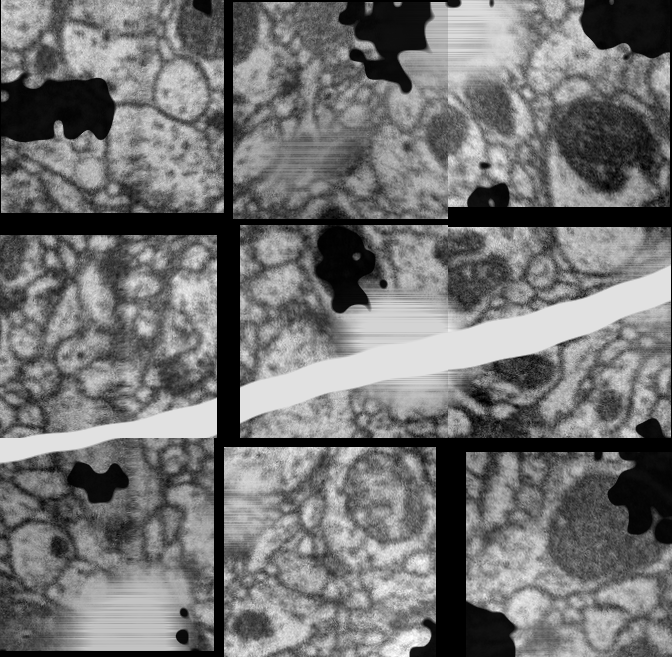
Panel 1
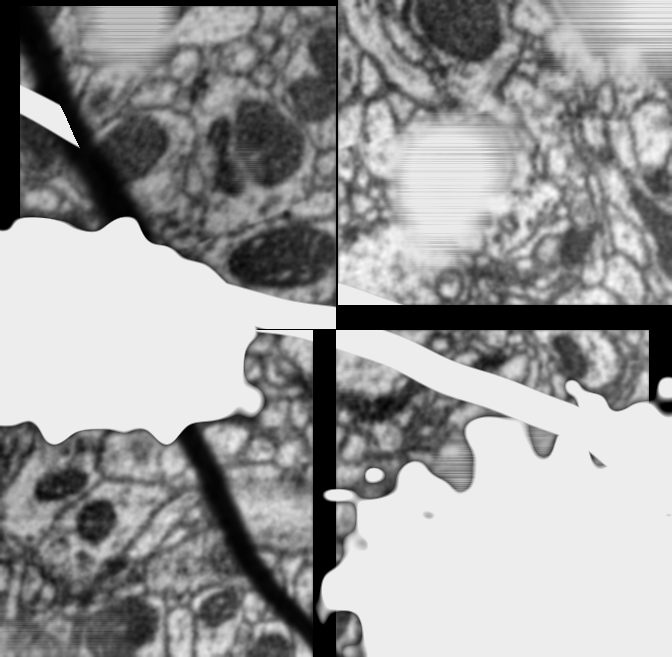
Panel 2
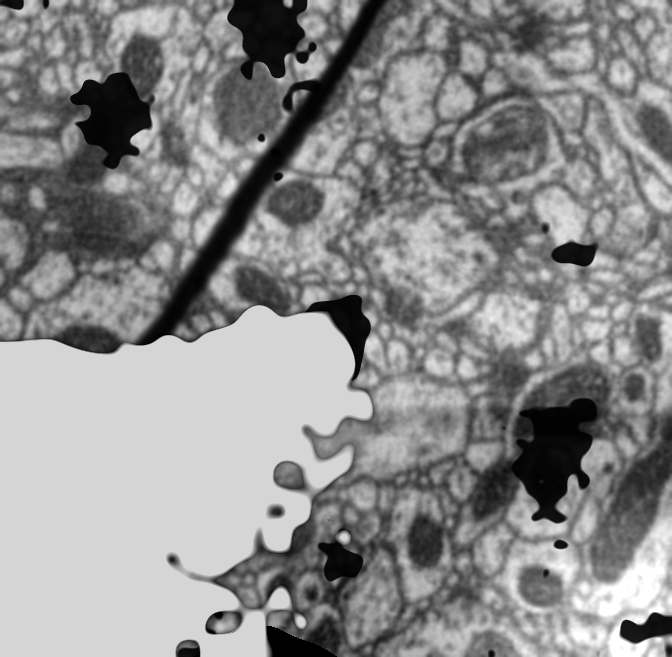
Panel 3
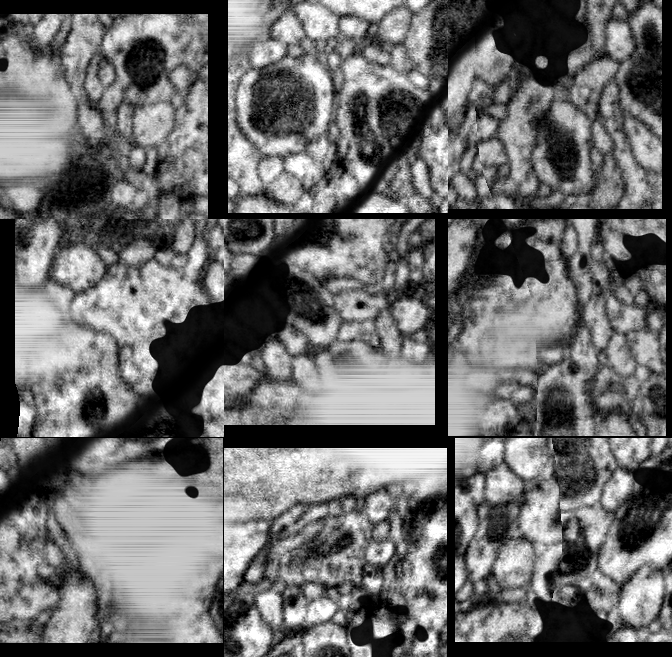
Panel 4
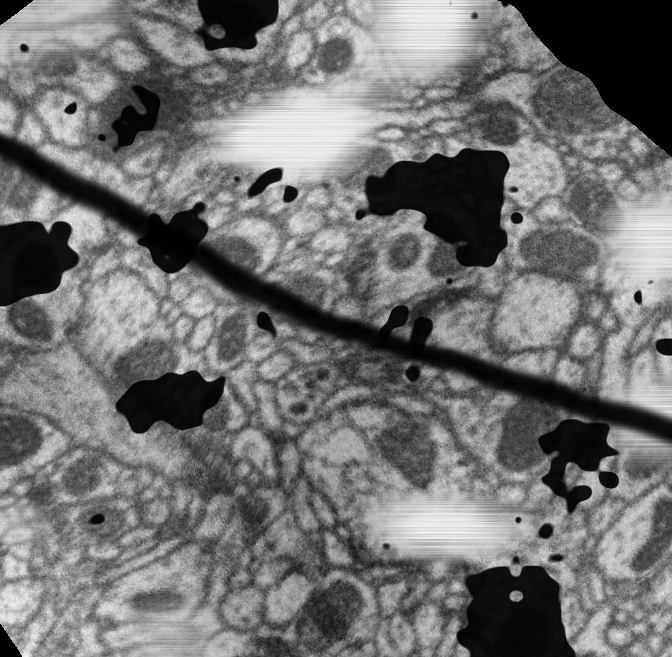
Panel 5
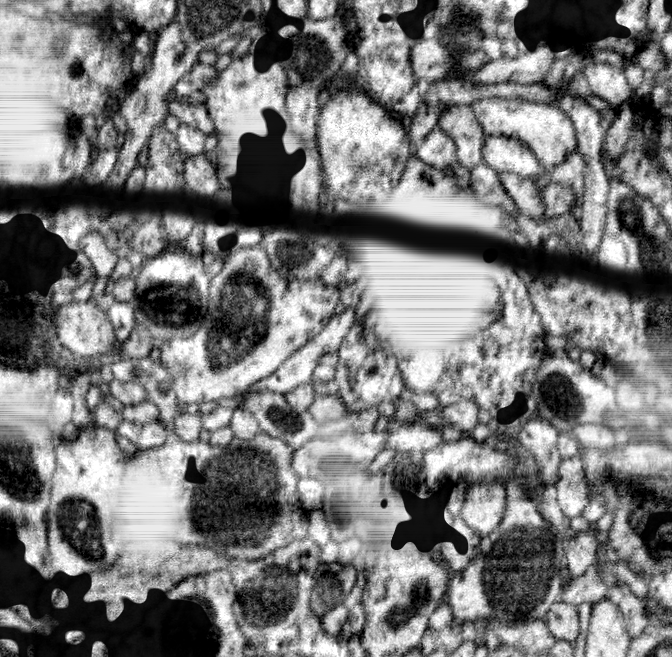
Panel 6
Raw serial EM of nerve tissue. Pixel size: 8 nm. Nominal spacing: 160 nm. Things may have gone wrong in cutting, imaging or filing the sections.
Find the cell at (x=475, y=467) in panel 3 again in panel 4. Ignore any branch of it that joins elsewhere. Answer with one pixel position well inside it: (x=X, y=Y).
(x=525, y=453)

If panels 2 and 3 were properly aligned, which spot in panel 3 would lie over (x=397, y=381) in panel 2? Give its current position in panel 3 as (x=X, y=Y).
(x=469, y=308)

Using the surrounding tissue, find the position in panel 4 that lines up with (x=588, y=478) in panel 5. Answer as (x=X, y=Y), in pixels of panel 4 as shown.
(x=629, y=122)

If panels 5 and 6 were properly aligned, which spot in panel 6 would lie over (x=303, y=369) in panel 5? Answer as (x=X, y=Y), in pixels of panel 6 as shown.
(x=349, y=365)

